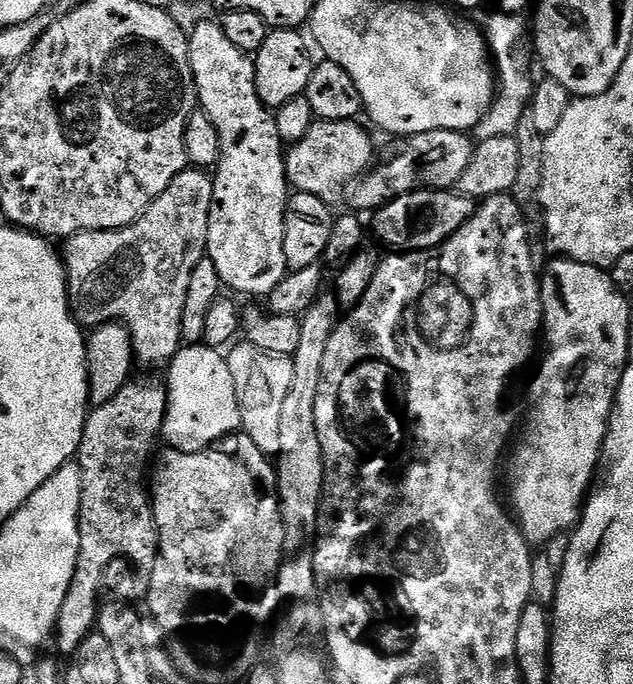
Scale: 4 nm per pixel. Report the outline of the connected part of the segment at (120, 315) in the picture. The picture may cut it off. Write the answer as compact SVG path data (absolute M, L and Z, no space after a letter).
M186 170L158 194L158 198L133 224L113 232L79 232L62 244L64 269L68 272L68 306L81 328L91 330L100 324L125 324L132 336L132 350L144 364L167 365L182 347L182 306L194 266L205 259L208 250L208 219L212 201L212 176L204 170Z

